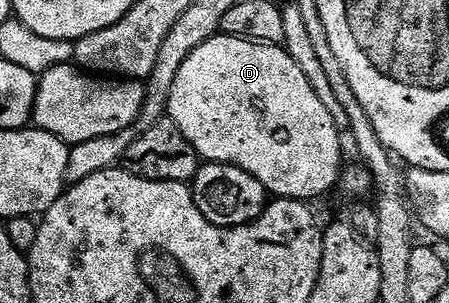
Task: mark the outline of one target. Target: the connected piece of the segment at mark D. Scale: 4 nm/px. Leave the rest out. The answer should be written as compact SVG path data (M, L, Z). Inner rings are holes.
M222 34L212 36L197 46L177 70L167 116L204 161L232 164L253 174L272 197L311 202L314 196L325 195L340 181L344 164L339 132L335 129L336 117L321 106L321 98L309 86L309 78L305 78L301 66L278 44L255 44Z

